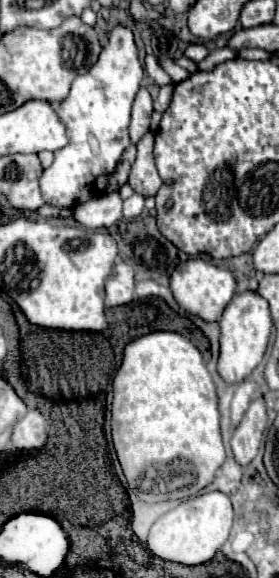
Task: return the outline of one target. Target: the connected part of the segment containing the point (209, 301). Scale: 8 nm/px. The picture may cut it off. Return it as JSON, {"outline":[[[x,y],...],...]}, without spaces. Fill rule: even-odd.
{"outline":[[[188,259],[180,263],[170,275],[170,287],[172,287],[174,299],[184,311],[200,317],[206,323],[212,323],[222,317],[226,305],[232,301],[234,291],[236,291],[236,281],[228,269],[214,267],[212,263],[202,261],[202,259]]]}

